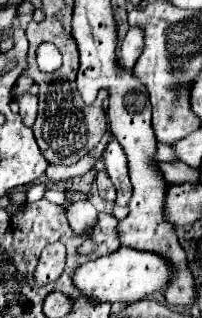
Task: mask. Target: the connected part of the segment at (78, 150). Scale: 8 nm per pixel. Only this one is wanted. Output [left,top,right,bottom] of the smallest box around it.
[22,18,108,166]

